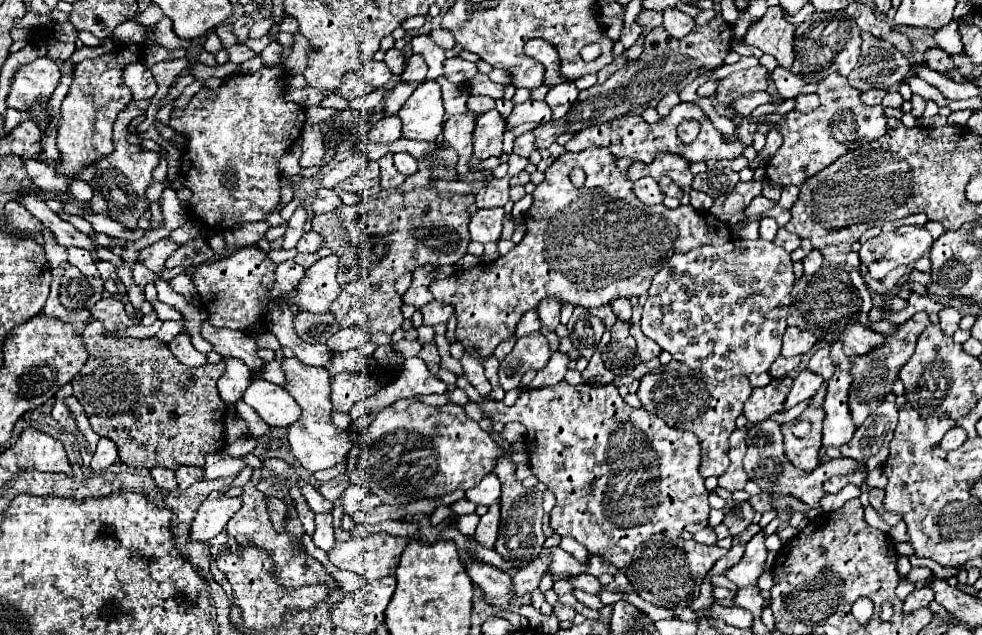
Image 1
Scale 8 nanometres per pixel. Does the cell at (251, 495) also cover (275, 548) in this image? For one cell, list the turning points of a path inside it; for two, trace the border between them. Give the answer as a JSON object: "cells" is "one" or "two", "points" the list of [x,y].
{"cells":"one","points":[[263,519]]}

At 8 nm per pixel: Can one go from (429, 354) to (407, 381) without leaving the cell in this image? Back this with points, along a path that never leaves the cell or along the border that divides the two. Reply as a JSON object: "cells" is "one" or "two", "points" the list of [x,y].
{"cells":"two","points":[[418,356],[421,359],[423,359],[423,361],[425,361],[427,367],[429,368],[429,371],[434,376],[437,376]]}

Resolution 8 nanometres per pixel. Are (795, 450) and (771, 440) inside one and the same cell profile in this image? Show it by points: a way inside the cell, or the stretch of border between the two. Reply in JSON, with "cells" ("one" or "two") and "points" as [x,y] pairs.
{"cells":"two","points":[[780,426],[787,459],[804,472],[811,472],[818,466]]}

